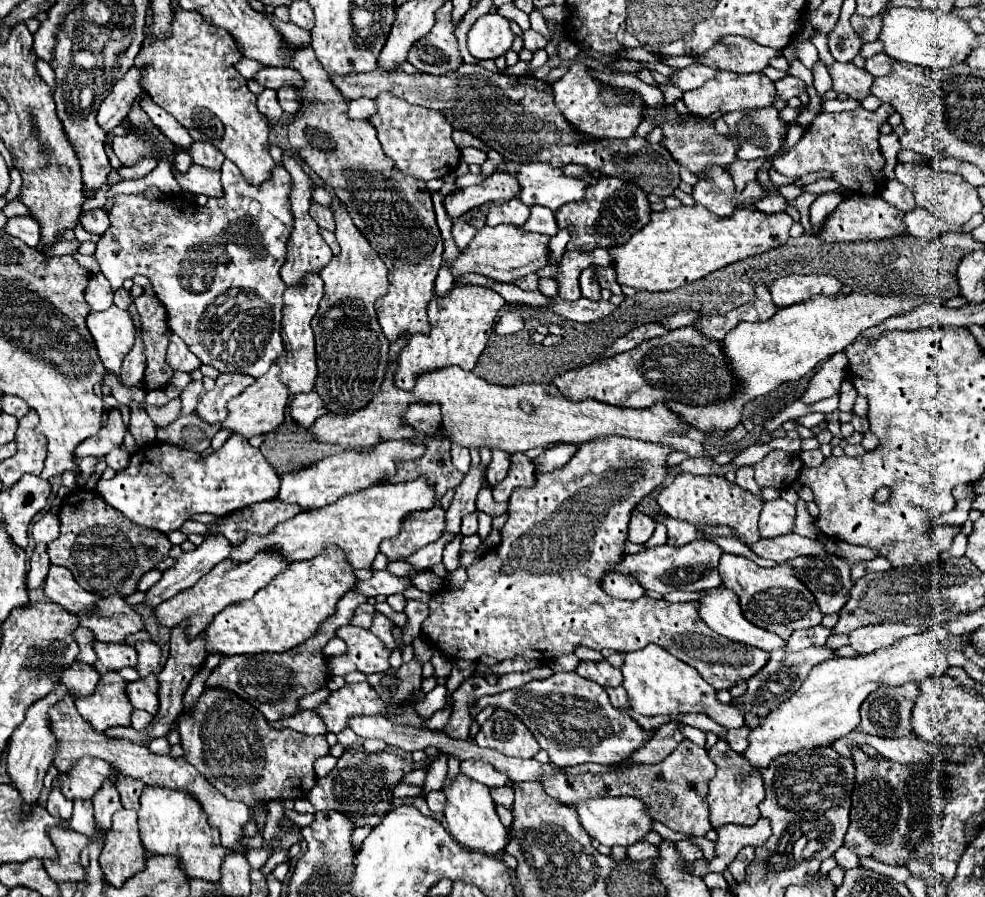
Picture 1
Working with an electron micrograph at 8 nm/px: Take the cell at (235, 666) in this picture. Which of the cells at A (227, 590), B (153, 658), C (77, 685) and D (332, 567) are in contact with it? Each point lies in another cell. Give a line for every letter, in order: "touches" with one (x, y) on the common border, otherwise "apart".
A: apart
B: apart
C: apart
D: touches (299, 643)

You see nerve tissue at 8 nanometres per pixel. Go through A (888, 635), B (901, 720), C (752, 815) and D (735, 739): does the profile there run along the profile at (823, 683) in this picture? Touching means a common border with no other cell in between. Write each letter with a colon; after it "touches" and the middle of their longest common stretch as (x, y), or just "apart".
A: touches (894, 644)
B: touches (876, 689)
C: touches (749, 764)
D: touches (747, 742)

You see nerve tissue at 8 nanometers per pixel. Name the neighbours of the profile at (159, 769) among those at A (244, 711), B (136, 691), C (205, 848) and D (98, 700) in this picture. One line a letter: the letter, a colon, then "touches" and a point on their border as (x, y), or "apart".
A: touches (213, 785)
B: apart
C: touches (201, 808)
D: touches (84, 718)

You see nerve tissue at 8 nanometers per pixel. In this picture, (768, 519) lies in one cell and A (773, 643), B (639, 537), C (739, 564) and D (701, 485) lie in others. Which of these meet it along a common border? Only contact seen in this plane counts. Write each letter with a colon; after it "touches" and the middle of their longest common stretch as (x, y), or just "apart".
A: apart
B: apart
C: apart
D: touches (758, 519)

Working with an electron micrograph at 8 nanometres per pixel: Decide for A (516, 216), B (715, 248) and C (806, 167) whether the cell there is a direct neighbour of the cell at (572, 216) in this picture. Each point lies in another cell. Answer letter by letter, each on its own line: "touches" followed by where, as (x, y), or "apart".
A: apart
B: touches (634, 234)
C: apart

